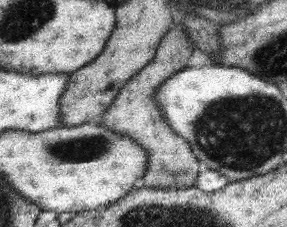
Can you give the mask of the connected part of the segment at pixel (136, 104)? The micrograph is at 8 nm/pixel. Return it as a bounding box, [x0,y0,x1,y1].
[97,17,202,190]

